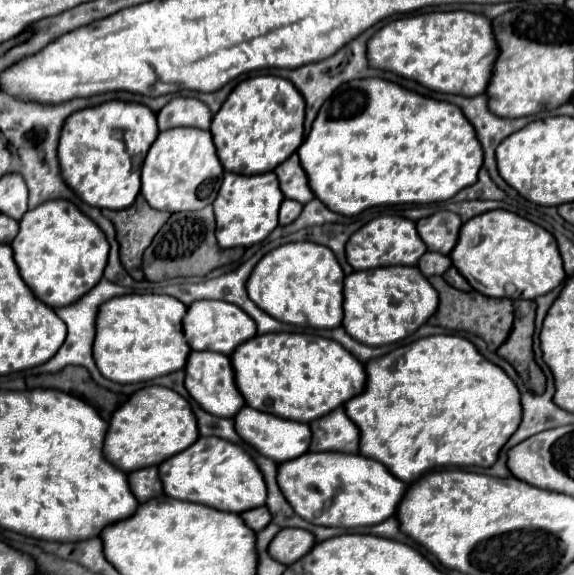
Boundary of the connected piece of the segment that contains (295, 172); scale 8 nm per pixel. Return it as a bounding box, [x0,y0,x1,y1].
[275,154,313,204]

